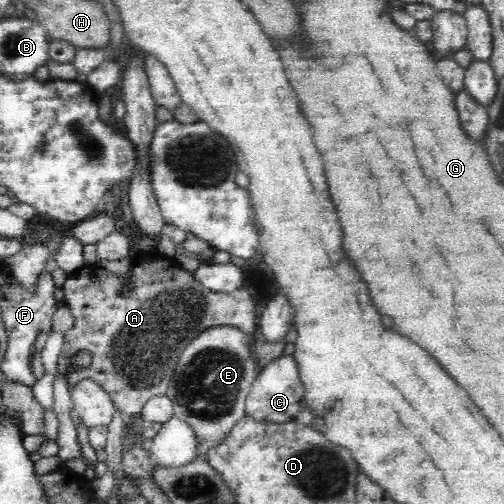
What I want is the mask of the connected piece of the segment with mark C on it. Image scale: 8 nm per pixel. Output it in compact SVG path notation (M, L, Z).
M282 355L261 368L245 400L245 414L266 423L312 424L314 413L303 399L304 384L299 376L294 355Z

